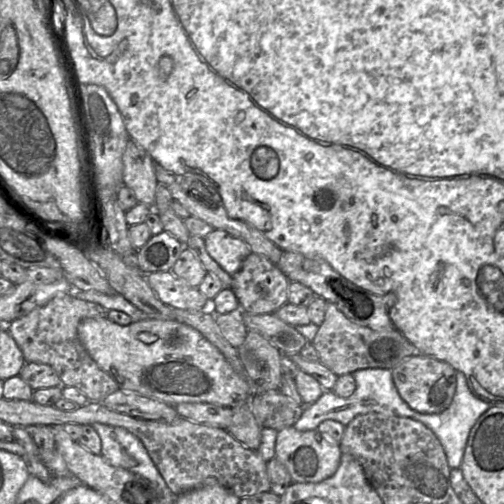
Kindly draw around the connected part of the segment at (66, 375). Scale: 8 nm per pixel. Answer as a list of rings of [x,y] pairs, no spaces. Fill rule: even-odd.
[[[76,292],[58,294],[47,304],[33,309],[28,314],[15,319],[7,326],[7,330],[21,349],[26,362],[34,362],[50,365],[55,369],[61,379],[61,387],[68,386],[80,390],[91,402],[102,402],[108,395],[117,391],[117,381],[99,367],[86,351],[79,340],[77,329],[79,323],[86,318],[107,317],[108,310],[103,306],[82,300],[76,296]]]

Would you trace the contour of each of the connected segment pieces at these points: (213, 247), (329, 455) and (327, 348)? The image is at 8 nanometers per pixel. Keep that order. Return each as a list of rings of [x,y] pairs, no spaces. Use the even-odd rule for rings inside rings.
[[[214,229],[204,241],[209,255],[230,275],[241,268],[244,259],[252,252],[247,243],[224,230]]]
[[[290,426],[277,432],[275,457],[286,467],[294,483],[317,483],[331,477],[339,467],[341,455],[340,445],[318,429],[299,431]]]
[[[327,302],[324,320],[311,343],[318,353],[318,361],[337,376],[352,374],[366,368],[391,370],[404,358],[417,353],[413,345],[397,328],[373,330],[360,326],[348,319],[331,302]]]

